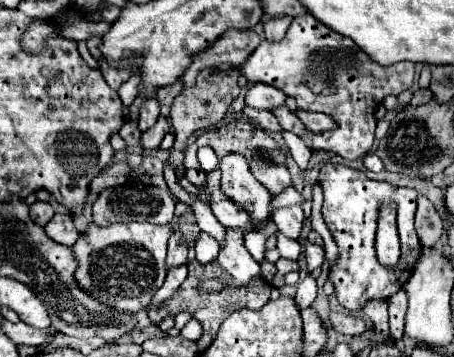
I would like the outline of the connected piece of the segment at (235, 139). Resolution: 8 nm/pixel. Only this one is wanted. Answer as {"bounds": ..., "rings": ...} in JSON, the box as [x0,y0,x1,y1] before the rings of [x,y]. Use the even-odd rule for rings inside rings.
{"bounds":[196,121,284,163],"rings":[[[230,121],[220,127],[212,127],[196,137],[196,145],[208,145],[216,151],[216,155],[224,153],[242,153],[246,159],[252,159],[252,147],[264,147],[264,151],[272,151],[276,159],[284,163],[284,153],[274,143],[272,137],[268,137],[264,131],[256,129],[252,121]]]}

